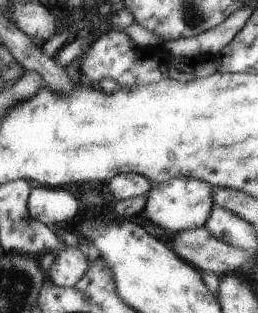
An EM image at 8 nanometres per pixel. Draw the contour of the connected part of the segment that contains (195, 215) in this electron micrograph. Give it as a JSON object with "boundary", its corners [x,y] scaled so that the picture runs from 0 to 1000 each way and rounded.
{"boundary":[[[740,565],[643,572],[628,585],[597,588],[566,623],[574,629],[558,642],[550,684],[581,706],[581,722],[640,748],[783,722],[829,655],[822,594]]]}

